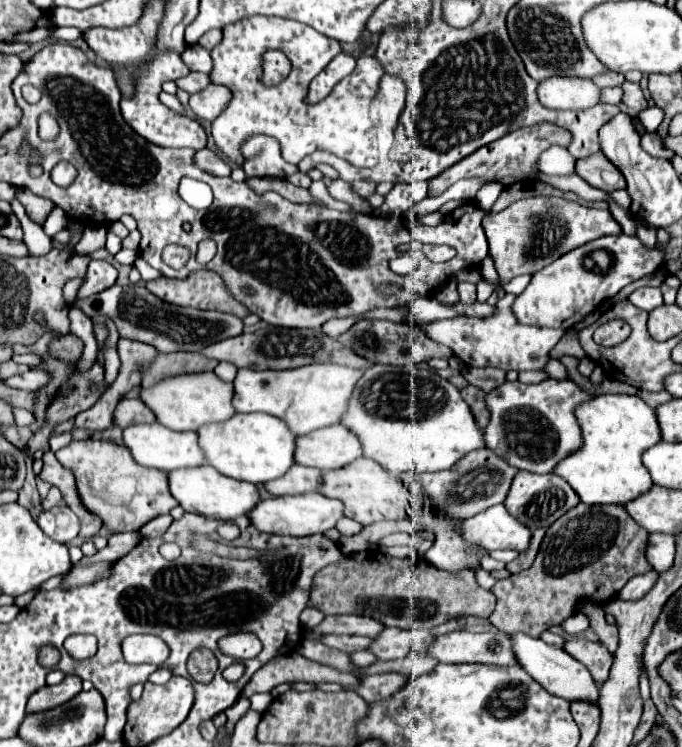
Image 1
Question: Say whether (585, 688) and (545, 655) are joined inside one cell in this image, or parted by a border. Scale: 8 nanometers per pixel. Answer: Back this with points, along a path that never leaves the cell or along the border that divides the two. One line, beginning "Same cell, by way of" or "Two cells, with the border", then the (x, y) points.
Same cell, by way of (572, 670)

